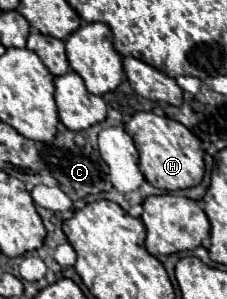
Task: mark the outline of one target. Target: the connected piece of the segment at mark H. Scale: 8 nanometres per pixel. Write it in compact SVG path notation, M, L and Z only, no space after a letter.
M141 111L141 113L135 113L125 123L125 131L131 135L139 151L139 169L153 187L159 187L165 191L177 191L177 189L187 189L201 183L205 173L203 149L199 139L185 125L169 117L159 117L155 113Z

